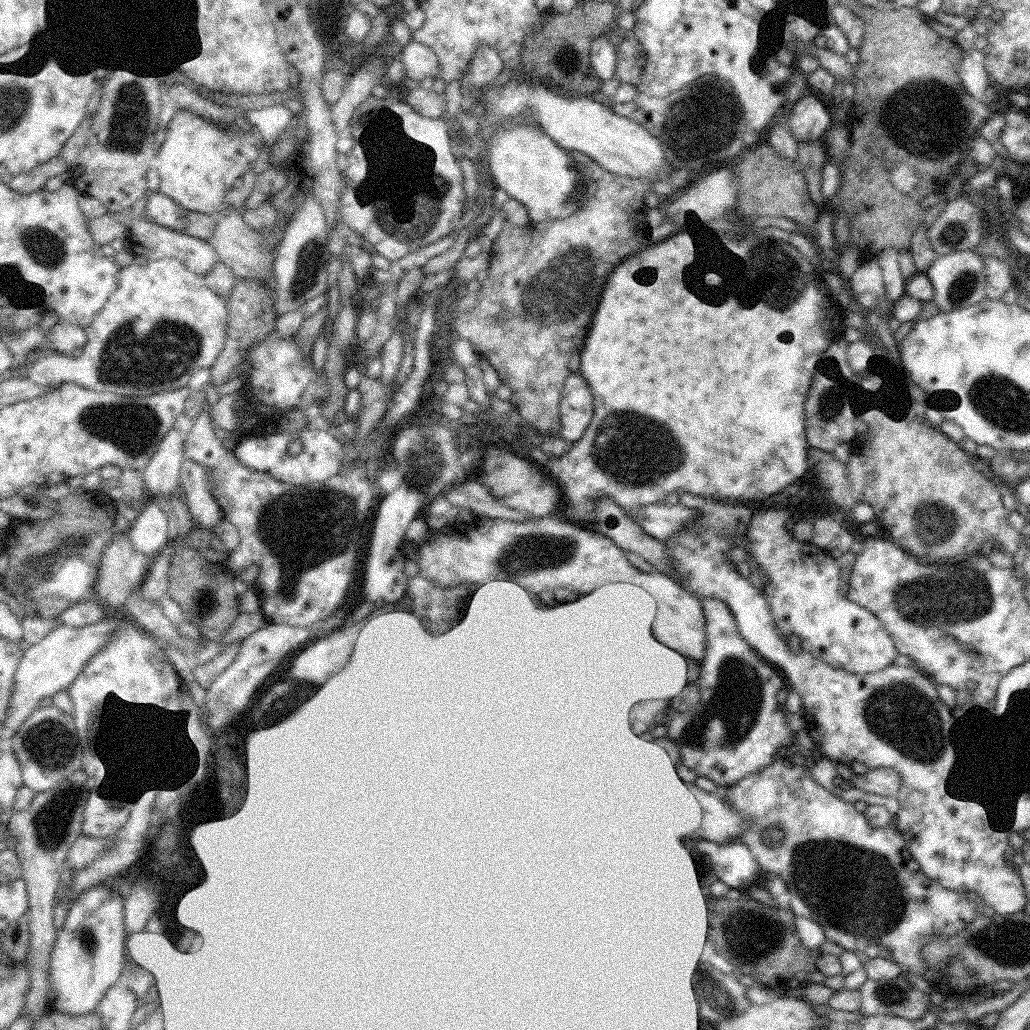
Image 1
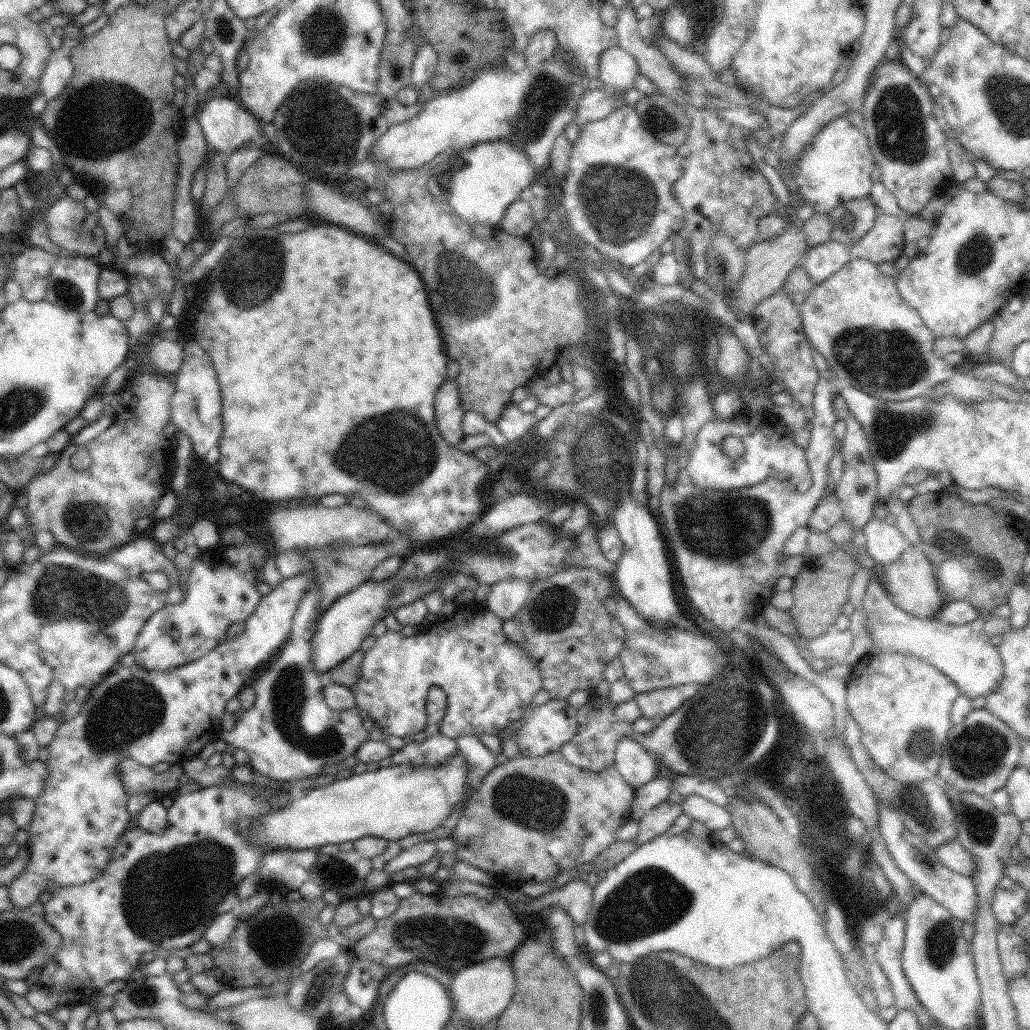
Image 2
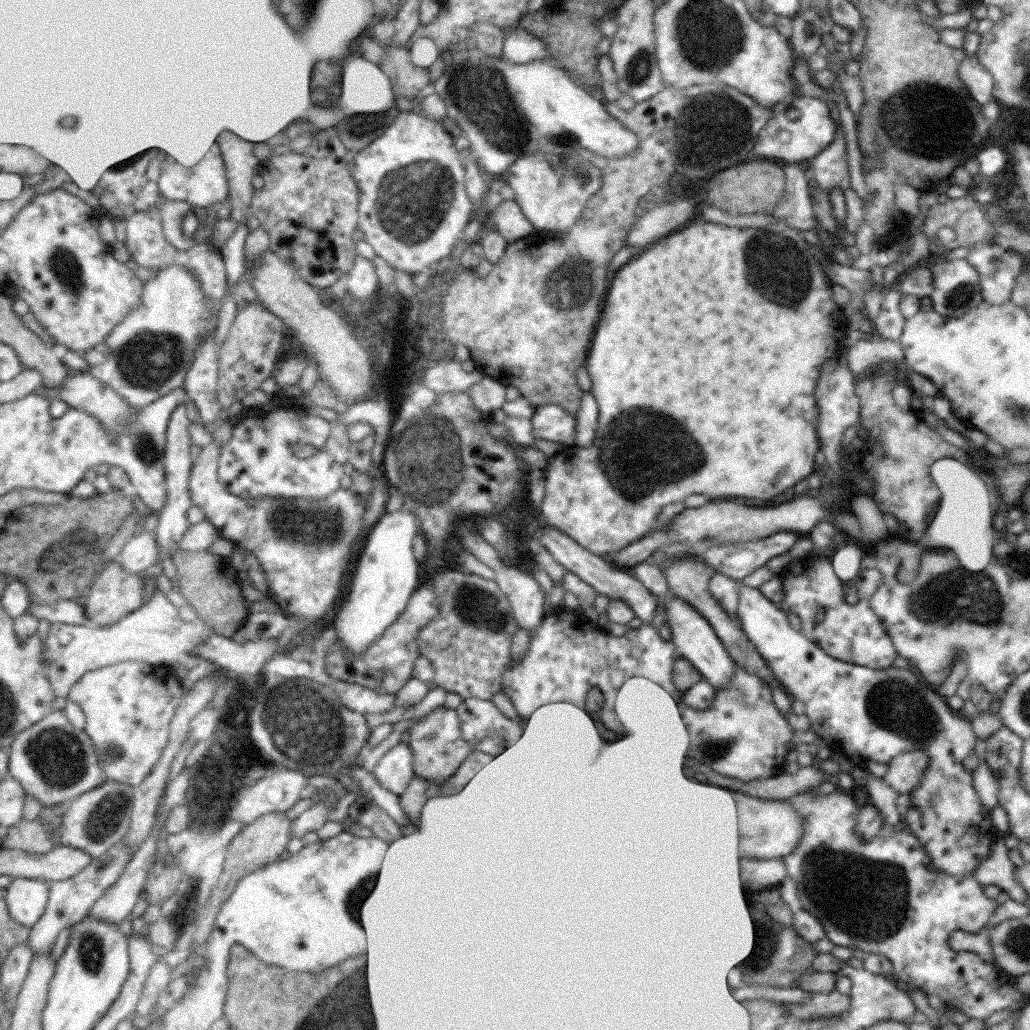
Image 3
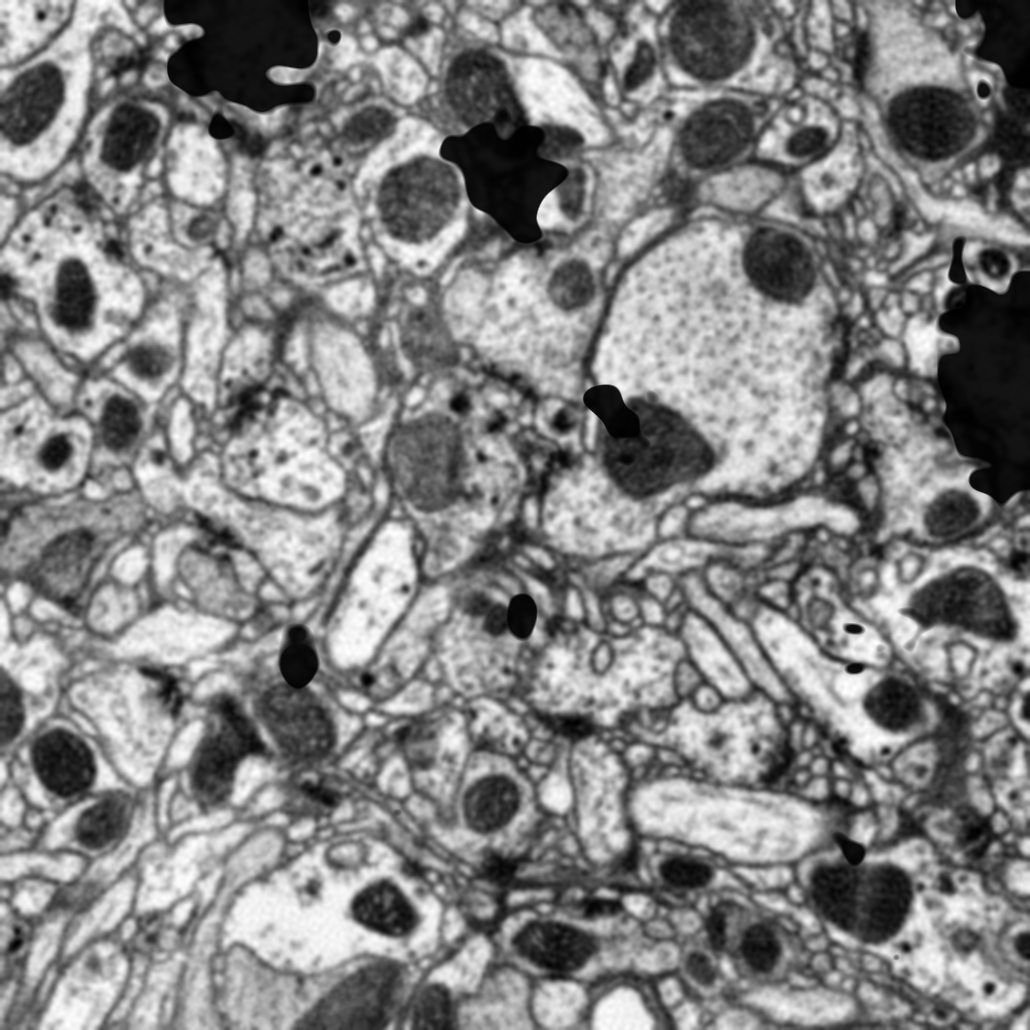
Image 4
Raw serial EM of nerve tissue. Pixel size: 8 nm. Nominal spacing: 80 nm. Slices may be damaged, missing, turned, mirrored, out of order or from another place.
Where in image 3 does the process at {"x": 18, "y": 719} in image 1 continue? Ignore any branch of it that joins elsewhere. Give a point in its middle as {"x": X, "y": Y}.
{"x": 155, "y": 634}

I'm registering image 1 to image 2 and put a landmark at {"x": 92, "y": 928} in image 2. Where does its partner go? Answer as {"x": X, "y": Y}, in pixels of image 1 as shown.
{"x": 937, "y": 928}

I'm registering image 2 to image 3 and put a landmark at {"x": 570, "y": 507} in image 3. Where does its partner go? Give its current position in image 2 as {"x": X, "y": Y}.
{"x": 459, "y": 507}

